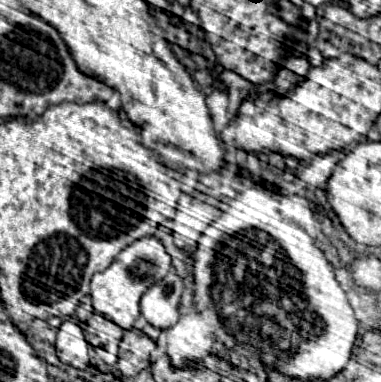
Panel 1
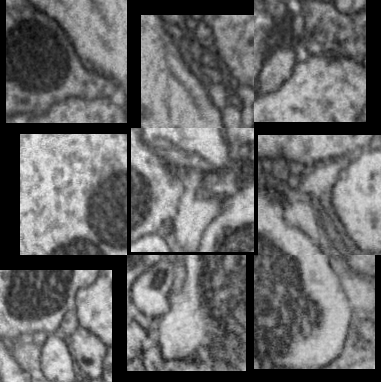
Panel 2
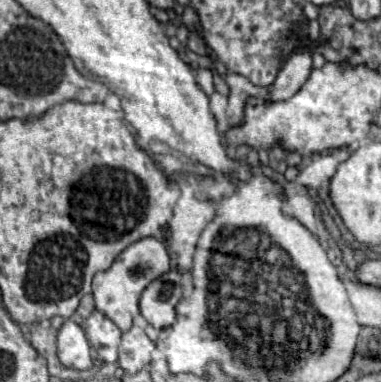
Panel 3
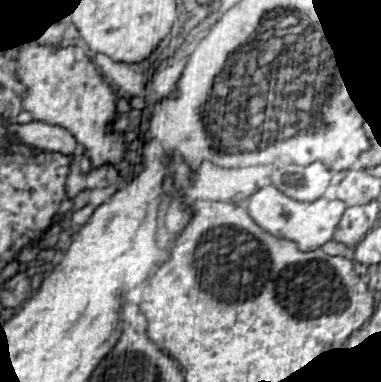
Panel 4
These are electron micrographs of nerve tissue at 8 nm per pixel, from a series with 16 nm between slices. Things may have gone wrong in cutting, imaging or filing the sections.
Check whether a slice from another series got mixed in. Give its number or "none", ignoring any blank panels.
none

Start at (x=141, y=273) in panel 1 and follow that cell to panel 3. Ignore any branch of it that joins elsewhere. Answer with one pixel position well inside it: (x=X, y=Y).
(x=116, y=292)

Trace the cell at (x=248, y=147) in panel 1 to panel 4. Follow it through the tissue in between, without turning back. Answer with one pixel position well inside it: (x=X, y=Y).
(x=65, y=87)

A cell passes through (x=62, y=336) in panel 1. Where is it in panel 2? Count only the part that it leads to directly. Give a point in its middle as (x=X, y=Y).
(x=57, y=364)

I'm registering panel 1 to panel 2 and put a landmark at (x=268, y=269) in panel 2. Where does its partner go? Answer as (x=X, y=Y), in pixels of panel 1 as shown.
(x=275, y=282)

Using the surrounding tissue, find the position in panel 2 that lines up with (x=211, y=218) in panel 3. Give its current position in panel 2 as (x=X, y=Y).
(x=214, y=215)

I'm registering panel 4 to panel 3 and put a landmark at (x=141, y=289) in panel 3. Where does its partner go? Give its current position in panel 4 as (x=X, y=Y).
(x=300, y=203)

